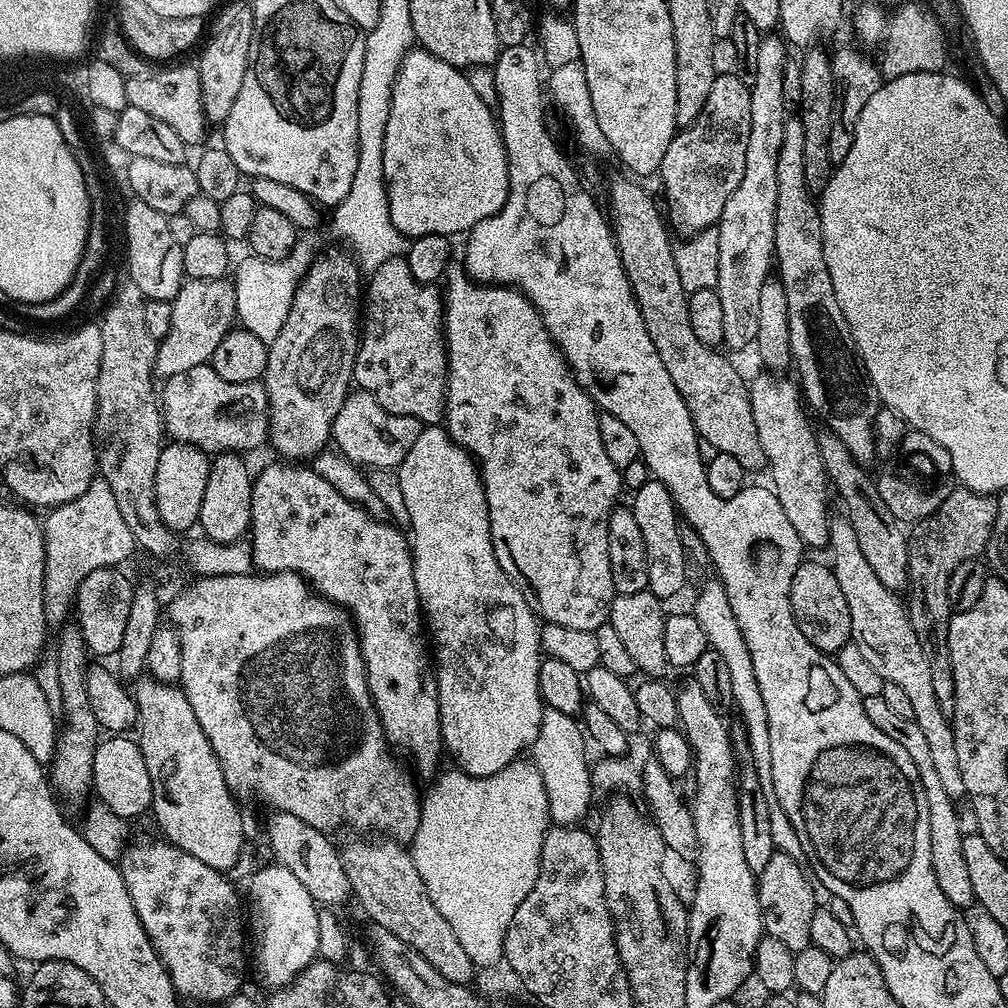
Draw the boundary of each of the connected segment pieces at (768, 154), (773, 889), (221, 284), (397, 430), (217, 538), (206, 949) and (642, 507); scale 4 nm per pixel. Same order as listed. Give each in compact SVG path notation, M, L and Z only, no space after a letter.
M768 34L763 37L758 46L758 66L754 70L754 78L750 82L752 93L750 94L750 142L746 142L746 170L742 170L742 182L738 182L738 190L734 190L734 194L730 194L730 198L726 202L725 208L720 215L719 224L715 225L718 234L718 282L715 289L718 299L722 301L722 334L724 335L724 344L732 348L744 348L753 343L758 334L758 301L760 291L762 290L762 282L766 282L766 278L773 271L774 257L776 255L776 247L774 246L774 226L776 225L776 207L778 206L778 149L782 146L782 126L786 119L786 105L784 103L784 95L782 94L782 70L784 69L785 60L789 59L790 52L786 47L785 41L779 35Z
M777 851L767 863L766 870L758 873L756 889L765 933L778 938L778 942L783 942L793 954L809 947L812 943L810 918L814 918L814 910L817 906L812 880L805 865L795 861L790 855Z
M214 278L185 279L178 290L178 294L170 303L172 306L170 326L156 349L155 375L160 378L183 374L194 366L202 366L211 361L214 350L218 350L218 342L222 342L222 338L233 327L236 320L236 286L228 278L218 280Z
M352 390L342 402L338 418L334 418L332 423L331 443L351 464L359 464L365 470L396 470L402 458L406 458L410 446L414 446L421 427L418 418L406 418L406 414L390 414L390 410L386 410L386 406L382 406L374 394Z
M217 452L210 460L210 474L206 478L206 494L202 494L202 510L198 528L207 539L219 544L235 544L241 541L252 527L252 481L253 473L248 473L244 465L245 457L235 452Z
M155 838L156 840L140 840L129 843L125 847L122 855L118 860L118 867L122 878L126 882L126 890L130 894L130 902L134 902L134 910L138 914L138 922L142 922L142 930L146 930L146 934L150 938L150 942L154 946L154 950L158 954L158 958L163 962L164 968L168 972L168 977L172 979L172 985L176 987L177 993L181 997L189 996L192 1000L209 1000L210 1003L216 1004L227 1002L241 991L240 988L244 984L244 940L246 944L246 912L242 907L242 896L236 893L236 888L227 879L225 873L206 866L206 862L198 862L198 858L194 858L194 854L186 854L178 846L169 844L163 838Z
M649 478L640 488L635 489L636 496L630 501L630 507L634 514L634 519L638 522L638 527L642 529L642 538L646 541L646 562L648 563L648 591L653 592L660 600L671 601L671 596L676 596L683 590L684 584L689 583L686 574L686 554L682 554L682 538L678 538L678 526L681 521L678 519L676 503L672 501L670 490L661 480Z

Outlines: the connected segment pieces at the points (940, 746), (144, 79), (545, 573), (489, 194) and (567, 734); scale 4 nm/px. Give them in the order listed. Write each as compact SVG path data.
M833 515L828 525L830 538L827 551L832 552L830 567L834 578L838 578L838 586L842 586L842 595L850 606L851 643L856 644L858 650L862 650L862 655L869 660L870 666L874 666L874 670L882 674L884 682L895 682L909 696L914 710L912 720L926 737L942 787L952 800L959 801L964 796L964 783L962 770L958 767L958 746L954 746L952 721L946 714L942 714L942 706L938 706L938 697L934 694L930 679L930 662L922 650L922 642L918 642L918 634L914 634L914 626L908 617L905 601L878 580L873 567L866 562L865 555L862 554L854 527L846 515Z
M177 63L175 66L164 66L161 72L152 70L146 74L134 74L127 77L127 106L138 106L138 110L146 110L153 118L162 118L166 126L170 126L182 138L186 146L196 144L204 136L206 121L202 110L202 86L200 85L200 69L188 64Z
M456 266L447 273L442 295L444 342L448 349L448 386L444 390L446 427L453 442L462 445L478 461L486 494L486 506L490 514L490 538L494 542L494 558L498 558L498 566L502 566L502 570L506 570L508 577L519 586L526 602L541 621L558 626L571 626L573 630L595 632L598 626L608 623L608 610L616 596L614 578L610 578L608 519L613 508L617 507L619 500L616 499L619 498L620 492L622 493L621 469L616 468L614 462L610 462L610 454L606 454L606 446L602 442L601 413L588 391L572 375L571 368L560 353L559 346L553 342L552 335L546 330L538 310L524 297L520 289L503 284L477 284L463 267Z
M413 47L402 58L390 98L390 118L386 118L386 138L382 142L382 170L388 191L390 222L403 236L446 236L467 234L482 218L502 210L508 197L508 155L500 133L498 116L488 109L480 92L461 69L442 62L424 48Z
M546 706L539 723L538 737L530 749L530 759L542 777L546 789L549 819L555 824L577 825L590 808L594 789L590 760L586 758L588 742L579 721Z

